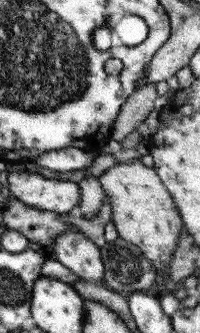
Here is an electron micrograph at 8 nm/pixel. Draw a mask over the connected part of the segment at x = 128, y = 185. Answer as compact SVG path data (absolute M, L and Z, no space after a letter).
M135 160L128 164L115 163L103 171L97 180L103 192L107 194L111 212L110 221L118 237L137 246L141 254L149 260L149 264L157 272L161 294L179 296L179 282L173 281L169 276L169 262L177 248L179 232L184 226L173 204L173 198L160 178L152 168L145 168L139 160Z

